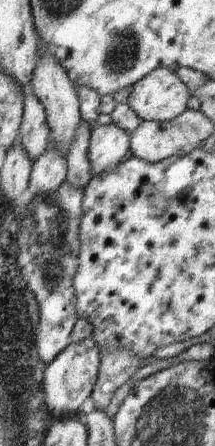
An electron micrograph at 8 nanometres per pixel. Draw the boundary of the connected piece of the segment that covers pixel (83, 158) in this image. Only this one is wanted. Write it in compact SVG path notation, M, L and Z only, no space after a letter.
M81 120L72 146L66 156L67 181L78 189L84 189L93 177L88 158L91 130L90 125L86 121Z

